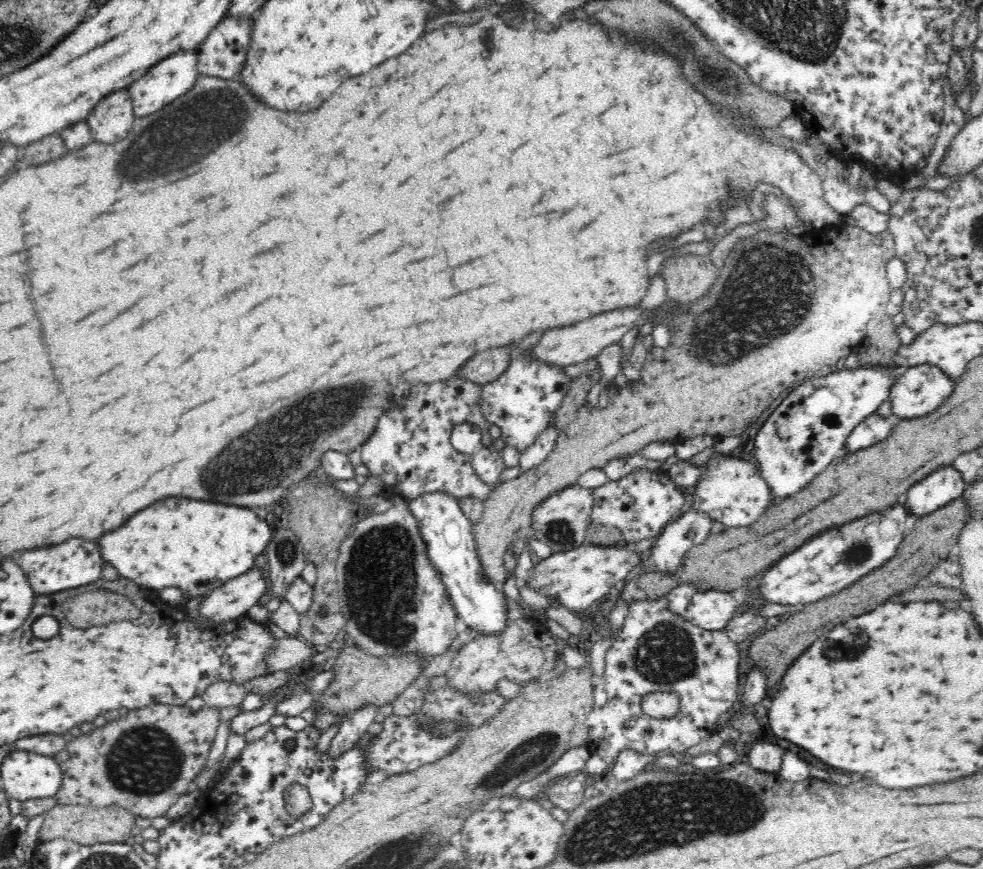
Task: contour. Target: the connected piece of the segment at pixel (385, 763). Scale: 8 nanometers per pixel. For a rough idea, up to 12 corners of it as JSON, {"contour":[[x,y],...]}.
{"contour":[[416,714],[380,718],[369,772],[410,772],[460,740],[416,727]]}

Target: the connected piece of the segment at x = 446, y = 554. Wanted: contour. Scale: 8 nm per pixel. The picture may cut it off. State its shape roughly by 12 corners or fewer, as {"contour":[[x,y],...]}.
{"contour":[[444,492],[407,500],[428,561],[476,636],[514,614],[483,571],[472,523]]}

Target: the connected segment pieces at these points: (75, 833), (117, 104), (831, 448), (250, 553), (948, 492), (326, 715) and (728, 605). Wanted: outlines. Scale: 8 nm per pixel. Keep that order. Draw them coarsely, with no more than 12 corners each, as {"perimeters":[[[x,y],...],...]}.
{"perimeters":[[[64,805],[42,814],[40,842],[129,841],[132,813],[118,805]],[[126,88],[104,96],[88,116],[100,142],[128,136],[136,120]],[[902,368],[807,379],[756,434],[770,504],[801,491]],[[170,498],[104,534],[144,589],[206,595],[254,568],[254,508]],[[953,463],[907,490],[905,506],[918,517],[963,496]],[[340,650],[311,726],[384,707],[422,673],[417,656]],[[716,589],[694,593],[683,616],[723,630],[739,604]]]}

